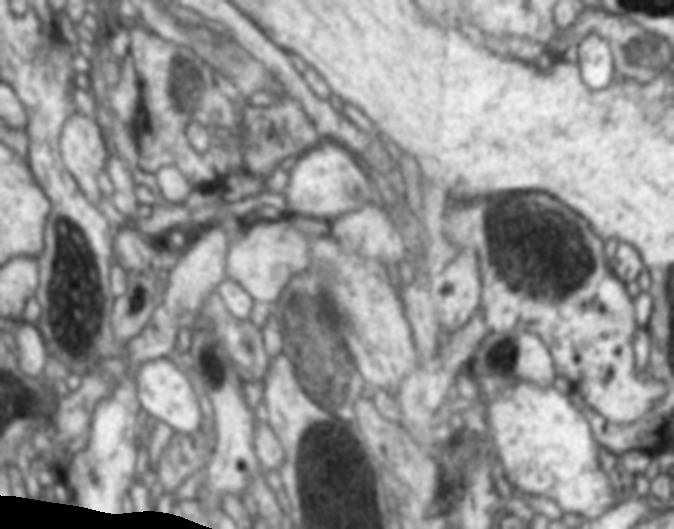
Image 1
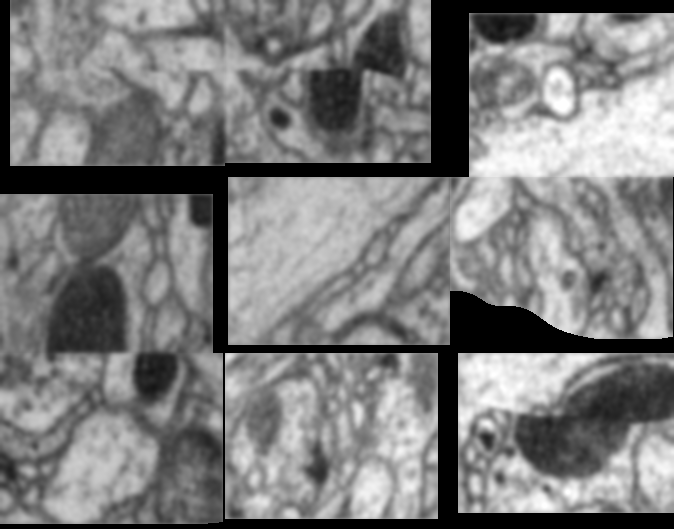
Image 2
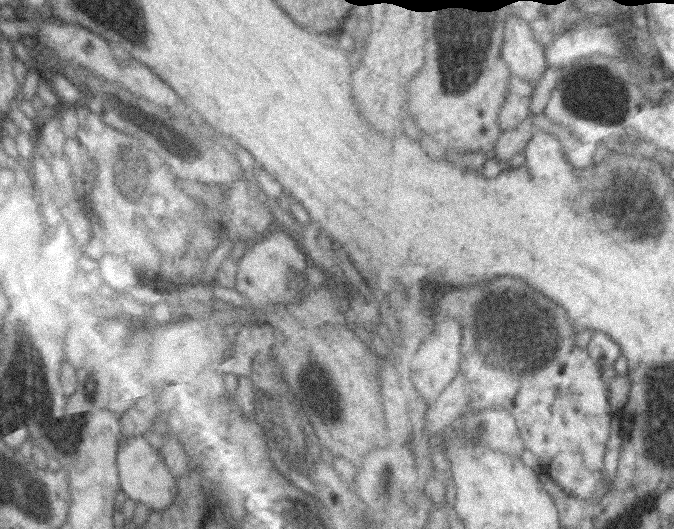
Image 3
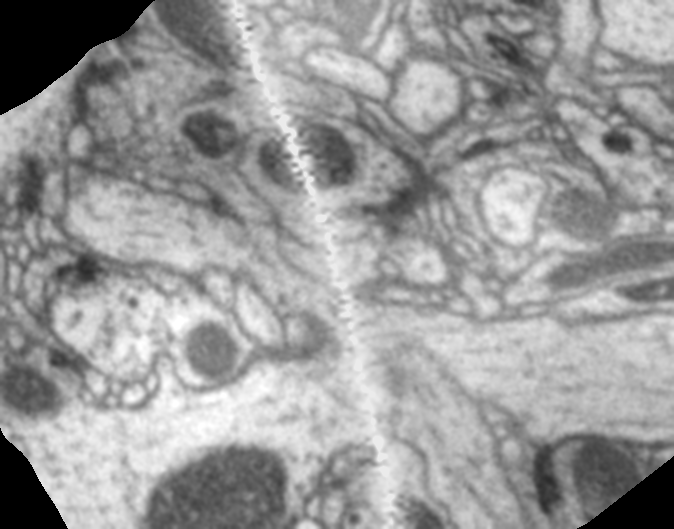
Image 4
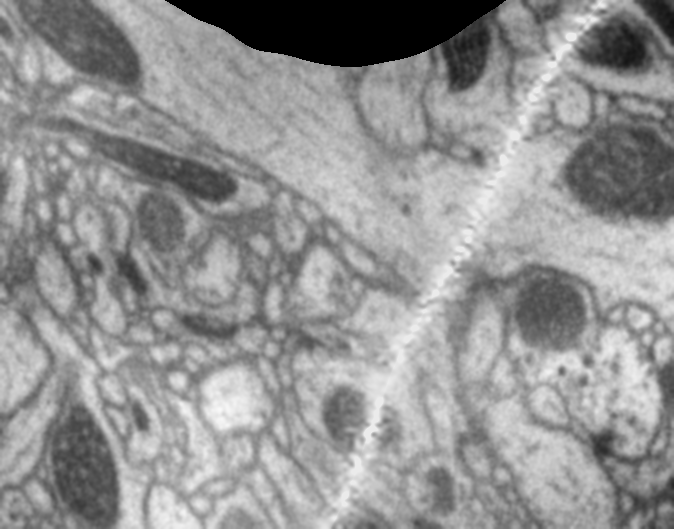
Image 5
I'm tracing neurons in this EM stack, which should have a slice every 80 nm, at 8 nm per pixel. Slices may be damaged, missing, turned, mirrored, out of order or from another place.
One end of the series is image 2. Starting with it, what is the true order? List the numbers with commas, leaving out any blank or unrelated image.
2, 1, 3, 5, 4

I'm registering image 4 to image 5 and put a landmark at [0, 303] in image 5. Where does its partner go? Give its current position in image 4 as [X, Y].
[673, 56]

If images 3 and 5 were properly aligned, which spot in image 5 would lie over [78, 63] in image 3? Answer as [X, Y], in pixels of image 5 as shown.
[90, 123]

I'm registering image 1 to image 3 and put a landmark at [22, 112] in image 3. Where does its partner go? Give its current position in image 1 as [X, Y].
[73, 28]

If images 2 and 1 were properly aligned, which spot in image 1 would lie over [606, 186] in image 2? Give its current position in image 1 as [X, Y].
[51, 386]

